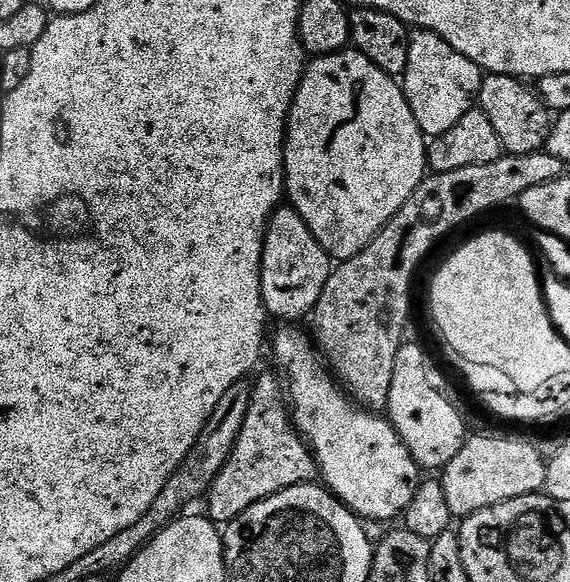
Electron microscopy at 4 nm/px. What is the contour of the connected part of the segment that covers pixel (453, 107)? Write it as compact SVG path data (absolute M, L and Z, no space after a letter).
M417 29L410 34L410 55L403 76L405 96L426 137L436 137L455 129L459 119L474 110L481 93L483 72L475 61L463 57L434 31Z

